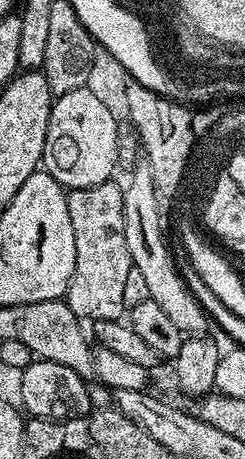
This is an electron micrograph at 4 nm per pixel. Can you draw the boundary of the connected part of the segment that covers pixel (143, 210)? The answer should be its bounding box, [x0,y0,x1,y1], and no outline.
[123,162,209,334]

